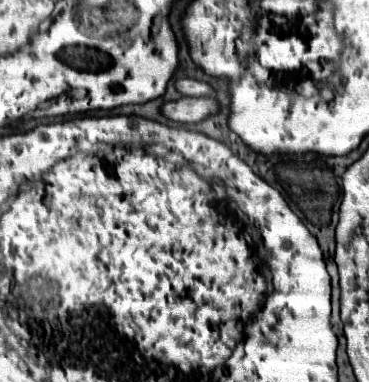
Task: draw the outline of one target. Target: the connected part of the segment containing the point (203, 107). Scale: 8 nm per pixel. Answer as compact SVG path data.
M180 97L176 101L168 101L160 107L160 113L174 123L198 123L208 115L216 113L218 105L208 97Z

